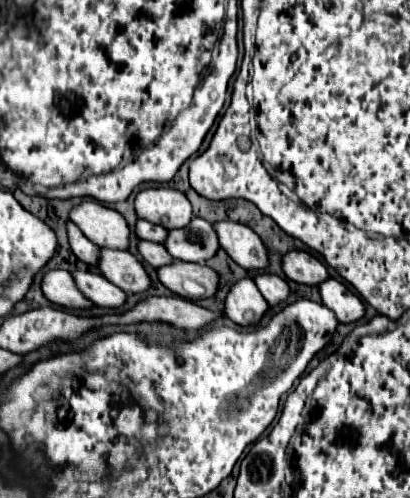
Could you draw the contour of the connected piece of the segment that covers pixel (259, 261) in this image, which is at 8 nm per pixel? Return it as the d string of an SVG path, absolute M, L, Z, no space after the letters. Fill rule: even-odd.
M221 221L213 223L221 249L227 251L227 255L241 265L243 269L263 269L267 267L267 249L263 247L261 239L253 229L233 223L233 221Z

